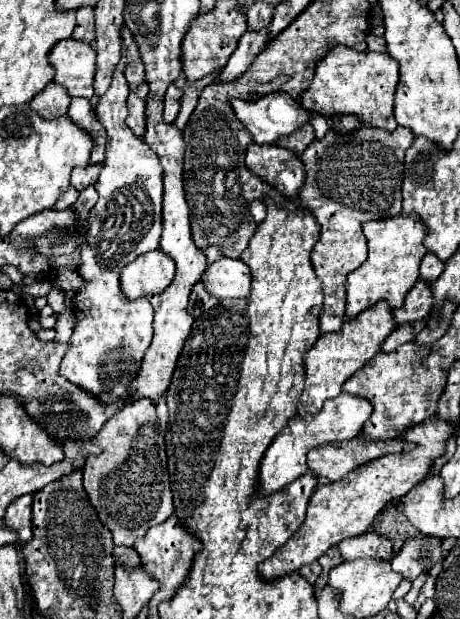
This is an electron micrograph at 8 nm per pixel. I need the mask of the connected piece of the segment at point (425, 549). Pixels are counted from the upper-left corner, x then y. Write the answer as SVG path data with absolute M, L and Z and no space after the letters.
M410 537L404 541L402 549L392 557L392 569L406 579L416 579L420 573L428 571L432 565L444 559L440 537Z

